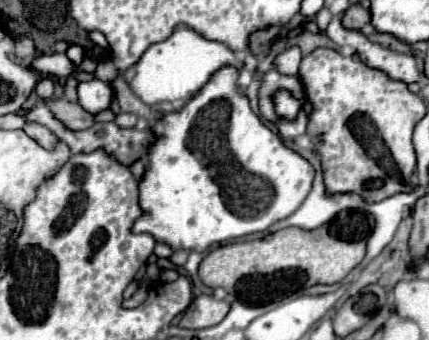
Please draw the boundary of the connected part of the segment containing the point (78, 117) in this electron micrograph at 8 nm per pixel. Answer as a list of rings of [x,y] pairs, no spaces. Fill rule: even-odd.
[[[66,97],[62,99],[56,99],[56,101],[50,101],[48,107],[52,109],[52,113],[68,127],[68,129],[88,129],[94,125],[94,117],[92,113],[84,111],[76,101],[70,101]]]

